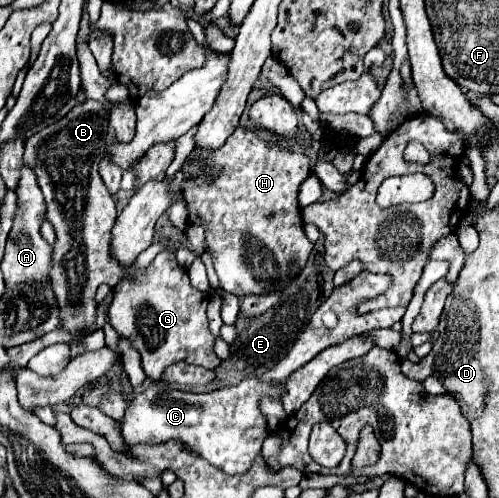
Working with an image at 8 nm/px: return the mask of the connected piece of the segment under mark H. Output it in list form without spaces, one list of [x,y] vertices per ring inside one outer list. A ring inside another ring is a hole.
[[[237,126],[237,130],[219,150],[193,152],[183,162],[183,172],[183,200],[189,212],[187,222],[191,226],[203,226],[205,250],[211,255],[223,290],[243,298],[249,294],[265,294],[285,288],[289,284],[289,264],[295,262],[299,268],[303,268],[313,250],[313,244],[303,234],[301,206],[297,202],[299,186],[311,174],[311,158],[287,148],[279,148],[277,144],[267,144],[253,128]]]

